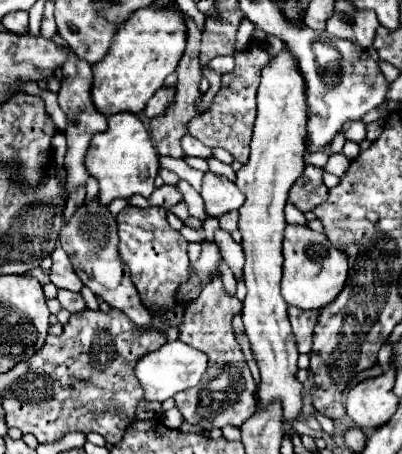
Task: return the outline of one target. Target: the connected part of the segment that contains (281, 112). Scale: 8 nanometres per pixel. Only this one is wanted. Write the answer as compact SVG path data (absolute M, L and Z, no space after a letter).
M284 50L282 54L278 54L276 58L272 58L272 62L262 70L262 82L260 82L260 88L258 88L258 116L256 116L256 124L254 124L254 136L252 136L252 144L250 144L250 160L246 166L240 168L240 172L236 174L236 184L240 188L240 192L246 196L242 208L238 210L240 212L240 220L238 220L238 230L242 234L242 250L244 250L244 256L246 256L246 264L244 264L244 282L246 282L246 288L248 288L248 294L244 298L244 310L242 310L242 322L244 322L244 328L246 328L246 336L250 340L250 350L252 350L252 356L258 364L258 370L260 370L260 384L258 384L258 408L268 408L274 400L280 400L282 404L282 426L284 426L284 436L292 438L294 436L294 426L298 424L298 418L300 418L300 412L302 412L302 382L296 378L296 372L298 372L298 350L296 350L296 342L294 342L294 334L292 334L292 328L290 328L290 322L288 322L288 314L286 314L286 308L288 304L284 302L282 294L280 294L280 278L282 278L282 238L284 238L284 228L286 228L286 220L284 220L284 204L286 204L286 198L288 198L288 190L290 186L294 184L294 180L302 174L302 168L304 168L304 140L302 136L306 136L306 100L304 100L304 78L294 62L294 56Z

